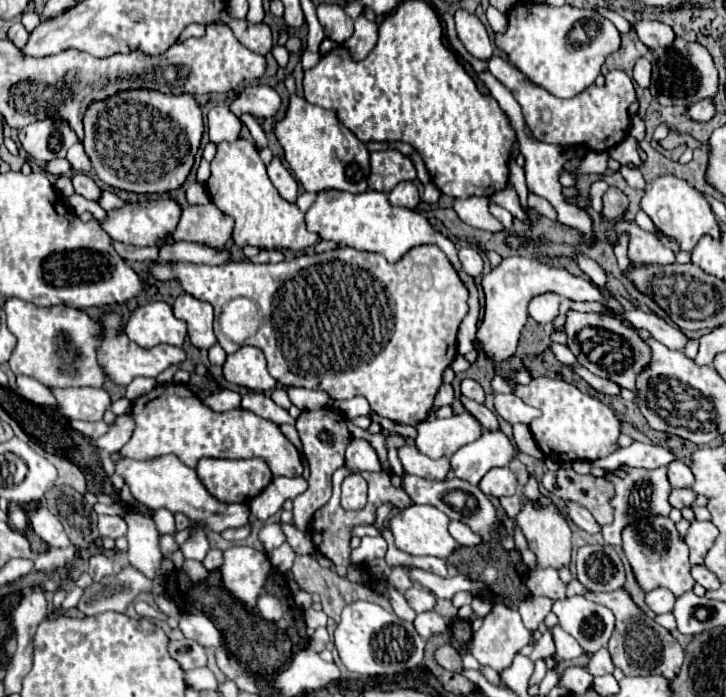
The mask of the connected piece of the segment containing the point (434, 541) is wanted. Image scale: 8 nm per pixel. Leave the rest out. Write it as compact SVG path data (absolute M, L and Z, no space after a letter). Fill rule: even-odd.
M412 504L412 506L404 508L400 514L394 514L388 520L388 528L392 530L392 534L396 538L396 546L402 552L412 554L412 556L438 556L438 558L446 558L454 548L458 548L454 538L450 538L446 526L448 526L446 514L442 514L434 506L418 506L418 504Z

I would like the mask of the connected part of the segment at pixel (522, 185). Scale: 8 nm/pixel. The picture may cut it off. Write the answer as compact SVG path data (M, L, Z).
M514 159L509 162L509 184L517 191L521 205L530 212L531 210L527 205L528 188L526 185L525 173L523 168L518 166Z

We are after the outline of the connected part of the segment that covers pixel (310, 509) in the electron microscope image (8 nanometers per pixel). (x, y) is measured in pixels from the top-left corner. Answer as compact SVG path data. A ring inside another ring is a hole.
M322 408L316 412L302 412L296 420L296 430L300 434L304 454L310 464L310 478L308 478L308 490L294 498L294 524L298 530L306 530L314 512L330 500L330 494L332 494L330 478L336 468L344 466L344 450L350 444L350 432L346 428L344 418L332 408Z

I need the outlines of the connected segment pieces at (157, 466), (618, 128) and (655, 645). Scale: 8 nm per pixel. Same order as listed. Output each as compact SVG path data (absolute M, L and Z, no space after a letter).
M166 454L166 456L154 458L150 462L122 458L116 464L116 472L126 480L126 484L130 486L132 496L140 504L148 506L150 510L166 508L172 514L182 512L190 522L200 522L208 530L214 530L214 532L224 532L228 528L242 528L250 522L248 520L248 516L250 516L248 504L226 504L226 502L216 500L206 490L206 486L200 482L196 470L184 466L174 454Z
M492 56L488 60L488 70L512 92L512 96L522 106L526 126L532 136L540 142L552 142L560 146L584 146L594 152L604 152L614 148L628 132L628 106L636 100L634 82L620 70L606 74L606 84L602 88L590 86L574 98L556 98L544 88L532 84L516 66Z
M618 588L614 592L586 592L588 600L594 600L606 608L610 608L616 616L616 628L608 642L608 652L612 656L612 662L616 668L620 668L626 676L650 676L660 674L666 680L672 680L682 662L684 662L684 650L682 646L672 638L672 634L662 628L654 618L648 618L632 600L630 592L626 588Z

